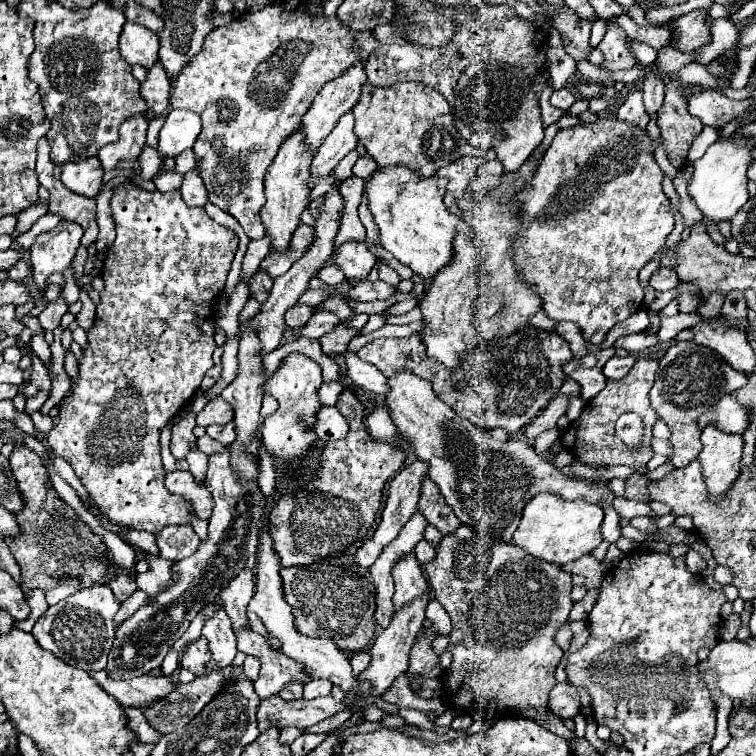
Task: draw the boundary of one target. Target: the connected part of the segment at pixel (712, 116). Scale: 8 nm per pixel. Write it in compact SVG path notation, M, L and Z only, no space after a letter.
M703 90L699 94L693 94L687 102L687 110L691 116L697 116L703 124L713 128L723 128L733 118L741 116L743 112L751 110L753 102L749 100L729 100L719 90Z

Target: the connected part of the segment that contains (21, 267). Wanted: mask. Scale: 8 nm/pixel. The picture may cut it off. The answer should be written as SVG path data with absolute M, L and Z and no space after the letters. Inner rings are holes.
M21 258L21 262L15 262L15 266L11 268L11 270L7 270L7 276L9 276L9 280L17 280L17 282L21 282L25 276L29 276L29 266L27 266L27 262Z

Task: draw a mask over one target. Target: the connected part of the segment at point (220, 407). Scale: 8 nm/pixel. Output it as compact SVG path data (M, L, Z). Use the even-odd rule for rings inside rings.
M219 396L219 398L211 400L211 402L197 414L197 420L195 420L195 422L197 422L197 426L207 428L207 426L211 426L211 424L223 426L223 424L231 422L231 418L233 418L231 406L227 406L227 402Z

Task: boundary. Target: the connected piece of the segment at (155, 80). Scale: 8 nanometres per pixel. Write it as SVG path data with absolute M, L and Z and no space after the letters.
M157 62L157 66L149 70L147 80L141 84L141 94L147 102L147 108L155 114L163 114L169 104L169 90L171 90L171 80Z

